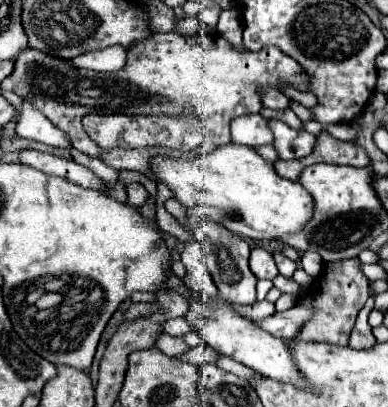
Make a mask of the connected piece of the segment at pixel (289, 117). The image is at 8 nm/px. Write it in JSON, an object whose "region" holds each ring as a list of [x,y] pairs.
{"region":[[[263,108],[261,114],[263,114],[265,118],[271,118],[271,120],[281,120],[281,122],[285,122],[287,126],[291,126],[291,128],[295,128],[295,130],[301,130],[301,128],[303,128],[303,122],[297,118],[297,114],[295,114],[293,110],[287,110],[287,112],[275,112],[275,110]]]}

